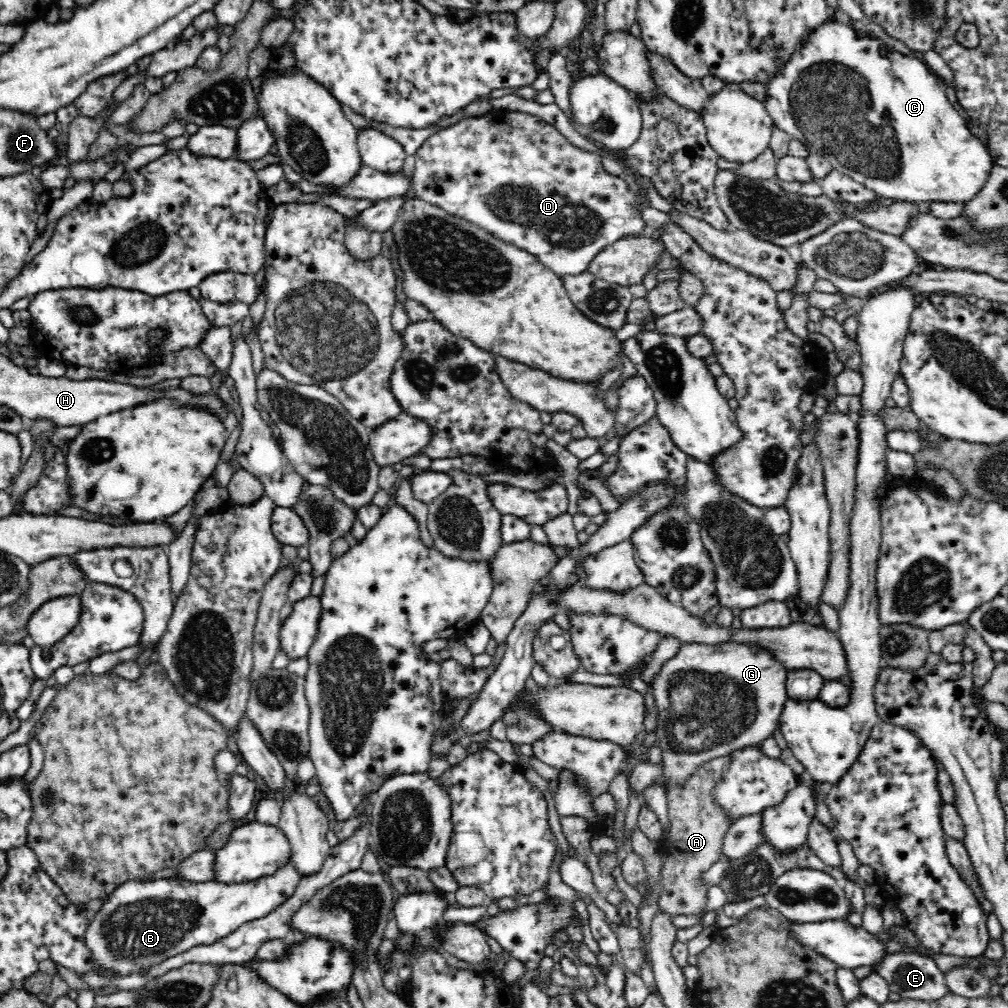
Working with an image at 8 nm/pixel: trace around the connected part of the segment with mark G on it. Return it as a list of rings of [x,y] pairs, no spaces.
[[[682,643],[675,655],[661,664],[661,669],[652,677],[649,688],[656,707],[657,747],[660,748],[661,778],[664,792],[668,786],[684,786],[686,780],[698,772],[702,764],[727,756],[738,748],[759,746],[764,739],[774,734],[786,700],[786,673],[769,652],[757,648],[757,644],[708,644]]]

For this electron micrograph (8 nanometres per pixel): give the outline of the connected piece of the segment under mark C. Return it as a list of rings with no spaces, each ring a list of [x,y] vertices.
[[[830,21],[816,26],[813,31],[806,34],[806,38],[802,38],[798,50],[794,50],[794,54],[790,54],[790,58],[782,63],[763,85],[765,99],[762,101],[766,113],[770,114],[770,119],[776,129],[782,130],[792,139],[805,144],[809,154],[819,154],[826,157],[834,169],[847,174],[852,180],[858,181],[858,184],[870,189],[877,198],[882,198],[882,200],[892,199],[895,202],[902,201],[924,205],[927,205],[928,202],[964,204],[970,202],[984,188],[986,180],[990,178],[992,166],[995,165],[987,145],[984,145],[982,140],[970,132],[967,120],[960,115],[960,112],[946,97],[942,79],[928,68],[918,54],[905,56],[900,52],[894,52],[882,44],[880,39],[868,33],[856,32],[851,25],[845,26],[838,21]]]

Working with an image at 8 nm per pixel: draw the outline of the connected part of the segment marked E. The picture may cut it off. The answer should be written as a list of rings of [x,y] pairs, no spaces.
[[[918,953],[884,954],[882,960],[874,962],[874,966],[870,966],[870,968],[871,973],[882,977],[890,992],[898,994],[900,999],[937,1002],[943,1000],[944,996],[951,992],[946,983],[945,974],[938,969],[934,960]]]

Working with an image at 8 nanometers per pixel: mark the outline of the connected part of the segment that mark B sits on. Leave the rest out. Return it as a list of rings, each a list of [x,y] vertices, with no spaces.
[[[286,861],[285,865],[278,867],[271,875],[261,876],[256,880],[240,884],[218,884],[211,880],[206,882],[188,882],[187,880],[180,880],[175,877],[152,879],[150,881],[126,881],[113,890],[100,910],[95,914],[94,918],[90,920],[90,926],[88,926],[88,932],[86,932],[86,941],[97,960],[97,964],[99,964],[101,968],[114,970],[124,977],[130,974],[136,974],[136,972],[142,972],[142,968],[150,968],[150,966],[154,966],[154,964],[158,964],[158,962],[164,962],[164,959],[170,958],[170,956],[176,956],[176,954],[180,954],[180,952],[187,952],[190,948],[196,946],[210,946],[210,944],[214,944],[214,942],[226,938],[226,936],[238,930],[243,924],[268,916],[270,912],[274,912],[276,908],[280,908],[286,900],[290,900],[290,897],[296,892],[296,888],[298,888],[298,884],[300,884],[301,878],[301,874],[294,868],[291,861]]]

